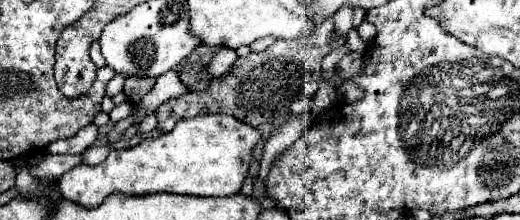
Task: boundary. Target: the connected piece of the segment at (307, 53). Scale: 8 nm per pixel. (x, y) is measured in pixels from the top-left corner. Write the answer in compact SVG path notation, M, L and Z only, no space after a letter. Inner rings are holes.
M332 19L324 21L316 27L314 35L292 39L292 41L276 41L262 53L250 53L244 59L238 59L232 67L232 73L218 81L214 79L210 87L202 93L186 93L178 99L170 99L162 103L156 111L158 127L168 133L182 119L190 119L196 115L224 113L232 115L238 121L258 127L264 123L272 123L278 115L286 115L296 99L308 97L318 89L320 81L320 61L330 51L334 25Z

